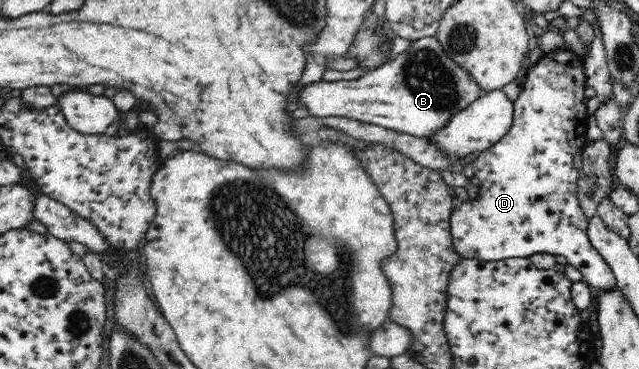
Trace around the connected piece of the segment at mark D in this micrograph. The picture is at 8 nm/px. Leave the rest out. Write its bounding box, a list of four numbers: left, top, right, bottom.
[449,47,617,291]

